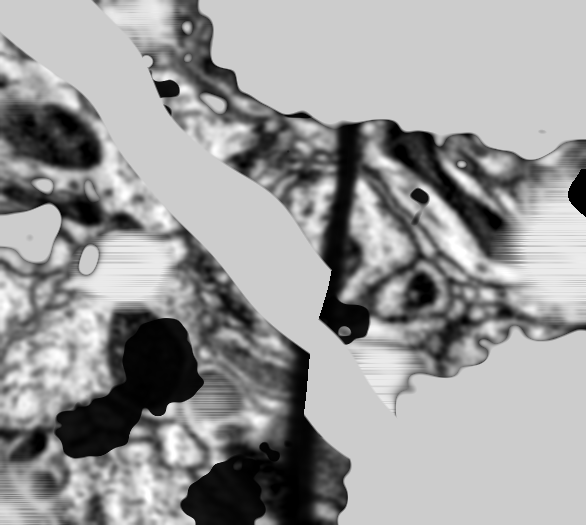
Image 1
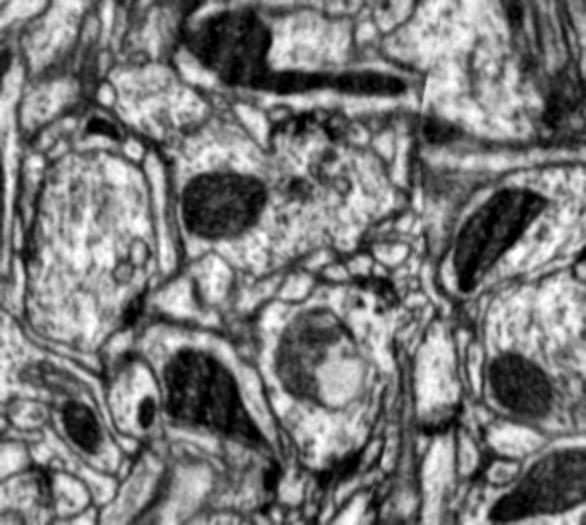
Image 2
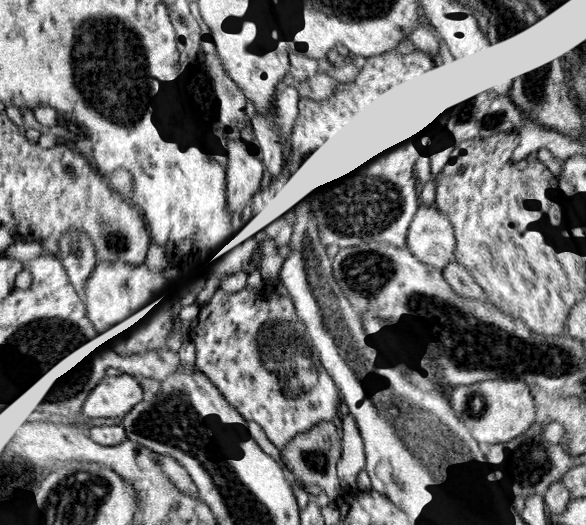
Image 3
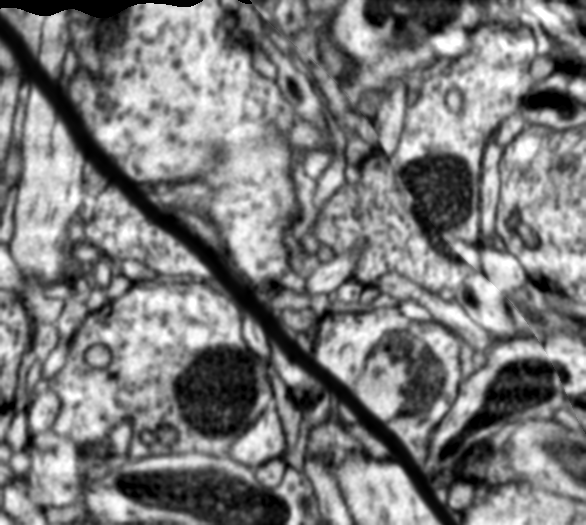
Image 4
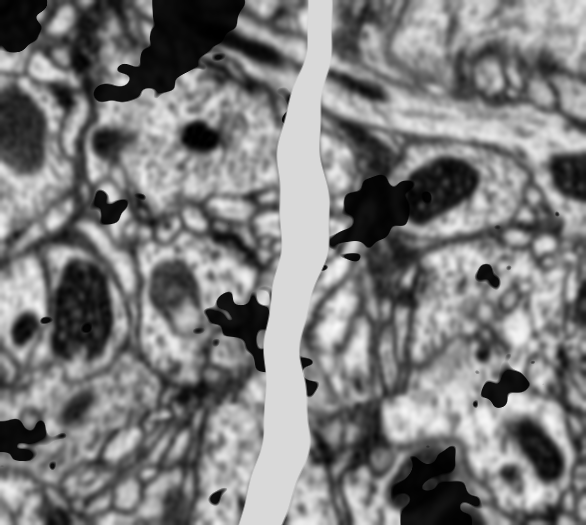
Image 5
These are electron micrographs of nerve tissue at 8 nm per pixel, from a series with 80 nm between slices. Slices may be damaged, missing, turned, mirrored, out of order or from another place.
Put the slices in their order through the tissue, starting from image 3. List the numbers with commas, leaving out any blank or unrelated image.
3, 1, 4, 2, 5

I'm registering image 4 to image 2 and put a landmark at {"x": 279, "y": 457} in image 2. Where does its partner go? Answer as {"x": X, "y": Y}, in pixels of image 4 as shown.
{"x": 448, "y": 450}

